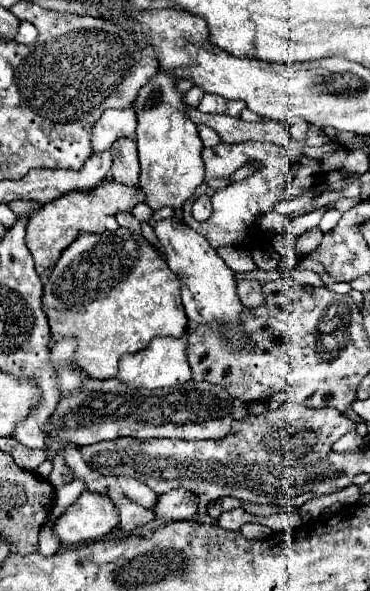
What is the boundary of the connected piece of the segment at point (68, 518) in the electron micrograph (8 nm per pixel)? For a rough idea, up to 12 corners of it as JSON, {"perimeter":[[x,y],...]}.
{"perimeter":[[83,492],[55,522],[63,546],[79,546],[117,526],[107,496]]}

